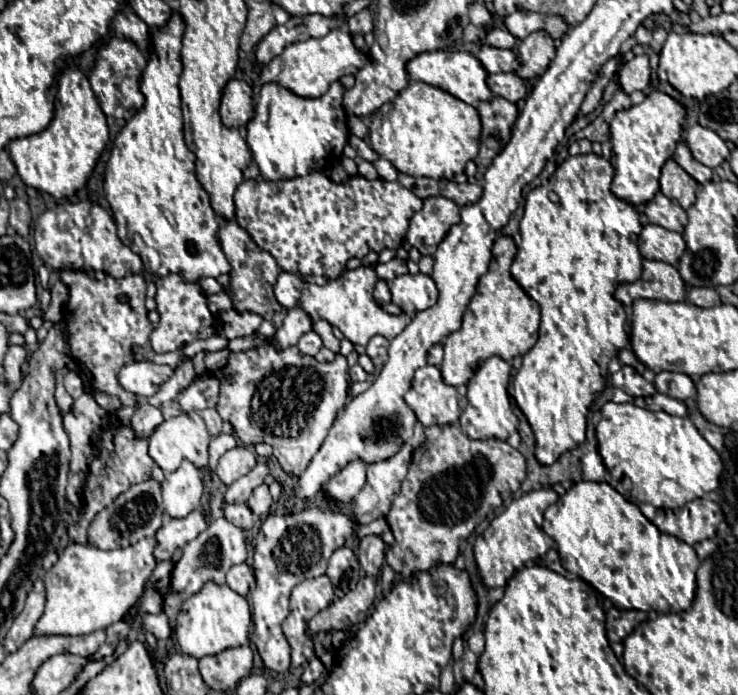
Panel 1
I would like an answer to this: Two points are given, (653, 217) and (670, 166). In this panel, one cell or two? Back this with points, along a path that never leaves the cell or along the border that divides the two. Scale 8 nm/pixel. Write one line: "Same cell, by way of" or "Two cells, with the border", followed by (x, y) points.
Two cells, with the border (660, 191), (666, 198), (675, 200), (675, 203), (680, 204), (684, 210), (687, 210)

